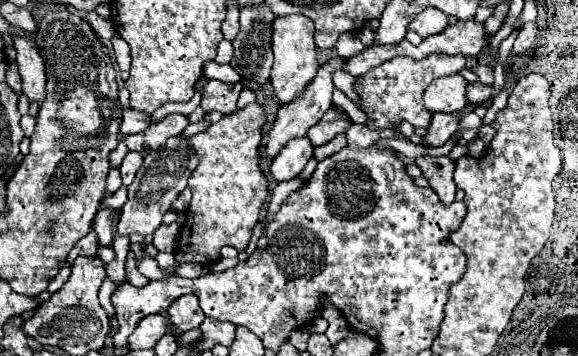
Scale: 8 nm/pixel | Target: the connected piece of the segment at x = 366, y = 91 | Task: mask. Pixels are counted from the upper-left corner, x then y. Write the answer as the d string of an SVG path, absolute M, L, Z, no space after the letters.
M433 52L431 56L425 56L423 60L413 60L407 56L397 56L381 66L371 68L365 76L361 76L355 84L355 92L361 98L361 110L367 114L367 126L373 130L399 130L401 122L409 122L413 126L427 128L431 124L433 114L425 108L423 104L423 92L425 88L441 76L451 76L457 74L465 68L465 56L449 56L449 54L439 54Z

